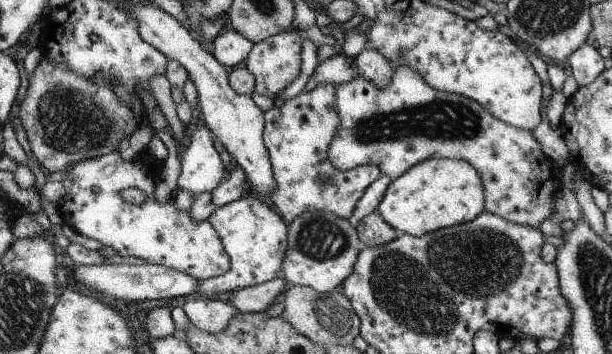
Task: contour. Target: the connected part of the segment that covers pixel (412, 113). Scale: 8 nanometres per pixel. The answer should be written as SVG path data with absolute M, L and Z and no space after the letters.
M397 67L392 70L391 81L385 85L385 87L373 87L369 81L365 81L363 77L357 75L355 79L351 79L349 83L335 84L335 105L333 105L335 113L337 113L337 119L339 119L339 127L333 135L333 141L328 147L329 163L337 169L337 171L349 171L359 165L375 165L382 175L394 179L399 177L402 173L405 173L406 169L413 167L421 161L429 158L455 158L467 161L469 165L473 166L473 169L477 171L478 176L481 177L481 187L483 187L483 205L484 211L493 213L503 217L505 221L511 221L511 223L517 223L519 225L529 225L529 227L535 227L538 229L541 221L545 221L551 213L553 213L553 195L562 187L560 175L558 173L558 167L539 149L535 137L531 135L532 131L516 128L511 125L507 125L498 119L495 119L491 113L487 113L487 109L483 109L481 105L477 105L475 101L471 101L462 95L455 95L454 93L441 93L441 91L435 91L431 89L419 73L411 71L409 67Z

